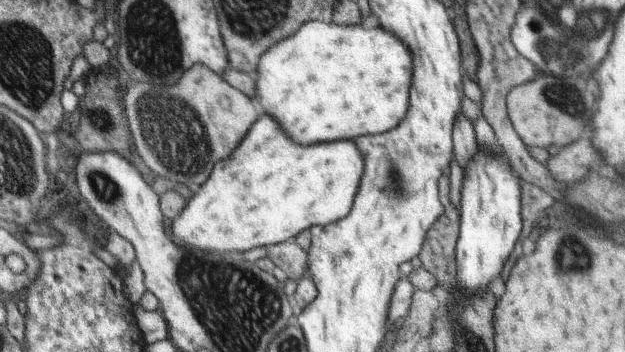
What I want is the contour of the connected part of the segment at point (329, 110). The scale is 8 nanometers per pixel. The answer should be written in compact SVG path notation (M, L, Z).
M310 20L303 23L295 34L282 39L271 46L269 50L262 54L258 60L258 65L255 67L253 74L253 81L255 81L255 99L257 107L263 109L263 113L267 113L273 121L279 123L281 131L297 145L315 145L315 143L331 143L331 141L351 141L351 137L355 140L357 135L375 135L393 129L407 112L407 103L409 102L409 95L407 87L411 84L411 52L407 49L407 45L403 41L399 41L393 33L381 29L375 24L371 29L365 29L361 24L357 25L335 25L333 22L324 22L319 20Z

